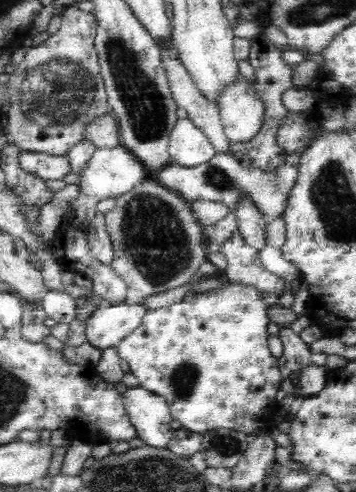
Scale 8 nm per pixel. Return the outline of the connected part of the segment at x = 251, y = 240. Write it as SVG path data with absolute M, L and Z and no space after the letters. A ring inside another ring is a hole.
M244 198L240 202L240 206L233 211L236 215L238 230L244 238L244 242L250 246L250 248L256 248L256 250L262 250L267 245L266 242L266 227L267 219L261 214L257 213L257 210L251 205L251 202Z

